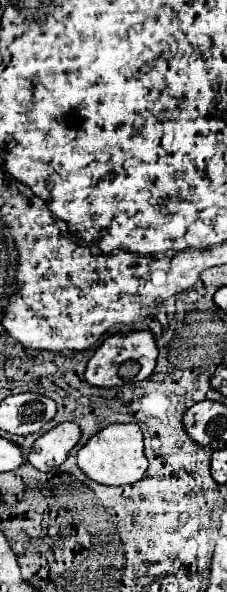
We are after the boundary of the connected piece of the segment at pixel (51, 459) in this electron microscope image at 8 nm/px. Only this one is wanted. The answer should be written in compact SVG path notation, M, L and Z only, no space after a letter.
M62 422L34 442L28 454L28 462L36 470L50 472L68 458L68 452L78 444L80 436L82 428L76 422Z

